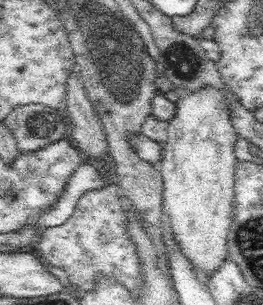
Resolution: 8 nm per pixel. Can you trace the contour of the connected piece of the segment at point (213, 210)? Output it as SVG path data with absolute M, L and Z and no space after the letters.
M204 86L200 90L186 90L179 94L174 118L168 121L167 140L163 144L160 168L163 182L163 212L169 221L173 239L182 254L190 261L200 278L212 276L227 256L227 236L233 220L232 198L235 197L235 142L238 134L230 118L224 93L219 88Z

